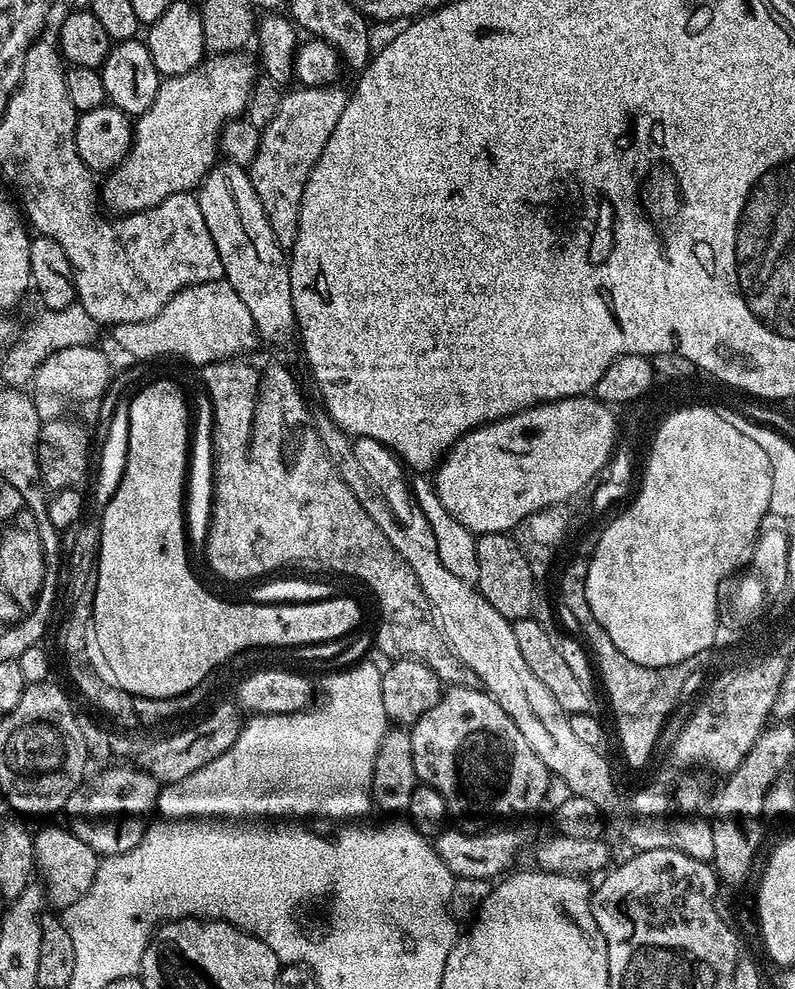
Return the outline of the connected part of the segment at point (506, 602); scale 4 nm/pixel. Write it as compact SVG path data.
M501 532L483 533L477 539L476 553L479 568L479 578L476 581L478 590L507 620L515 622L527 619L538 595L538 580L515 537Z

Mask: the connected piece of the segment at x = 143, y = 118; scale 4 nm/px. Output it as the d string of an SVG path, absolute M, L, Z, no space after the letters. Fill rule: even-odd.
M243 51L239 52L225 52L223 54L212 54L205 59L203 64L200 64L194 70L190 70L181 76L169 76L161 79L160 89L154 98L154 102L150 102L150 106L142 113L134 124L134 139L132 142L132 149L128 151L128 157L120 163L119 168L107 173L105 184L102 184L102 204L109 213L112 214L127 214L129 212L141 212L147 208L153 208L161 204L166 198L170 198L175 192L192 192L199 189L200 183L208 177L208 172L211 168L215 168L218 163L218 145L220 142L220 132L224 129L225 124L229 120L235 120L243 113L244 107L248 105L250 98L250 90L252 84L258 75L258 64L255 59L252 60Z

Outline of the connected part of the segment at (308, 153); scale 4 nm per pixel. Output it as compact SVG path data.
M300 86L295 90L297 92L289 91L285 95L274 122L261 131L258 154L250 169L252 185L262 202L262 210L266 210L270 230L274 230L274 238L285 250L291 249L298 234L300 203L306 182L322 150L326 150L326 142L330 142L330 134L334 134L334 126L338 126L338 118L342 118L349 97L340 86Z

